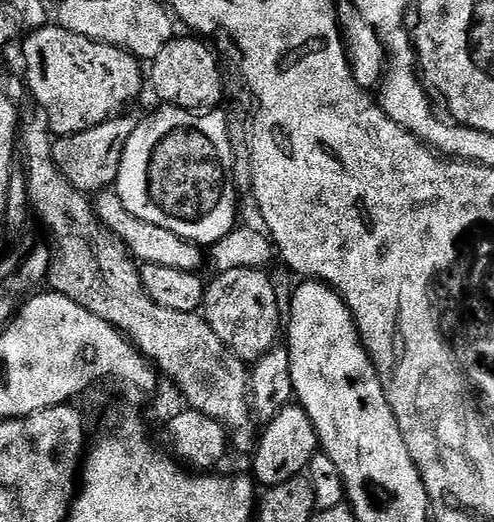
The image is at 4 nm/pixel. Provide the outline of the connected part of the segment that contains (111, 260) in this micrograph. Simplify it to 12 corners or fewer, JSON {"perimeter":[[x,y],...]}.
{"perimeter":[[21,114],[49,290],[126,334],[189,410],[257,450],[249,366],[199,312],[156,305],[127,247]]}

